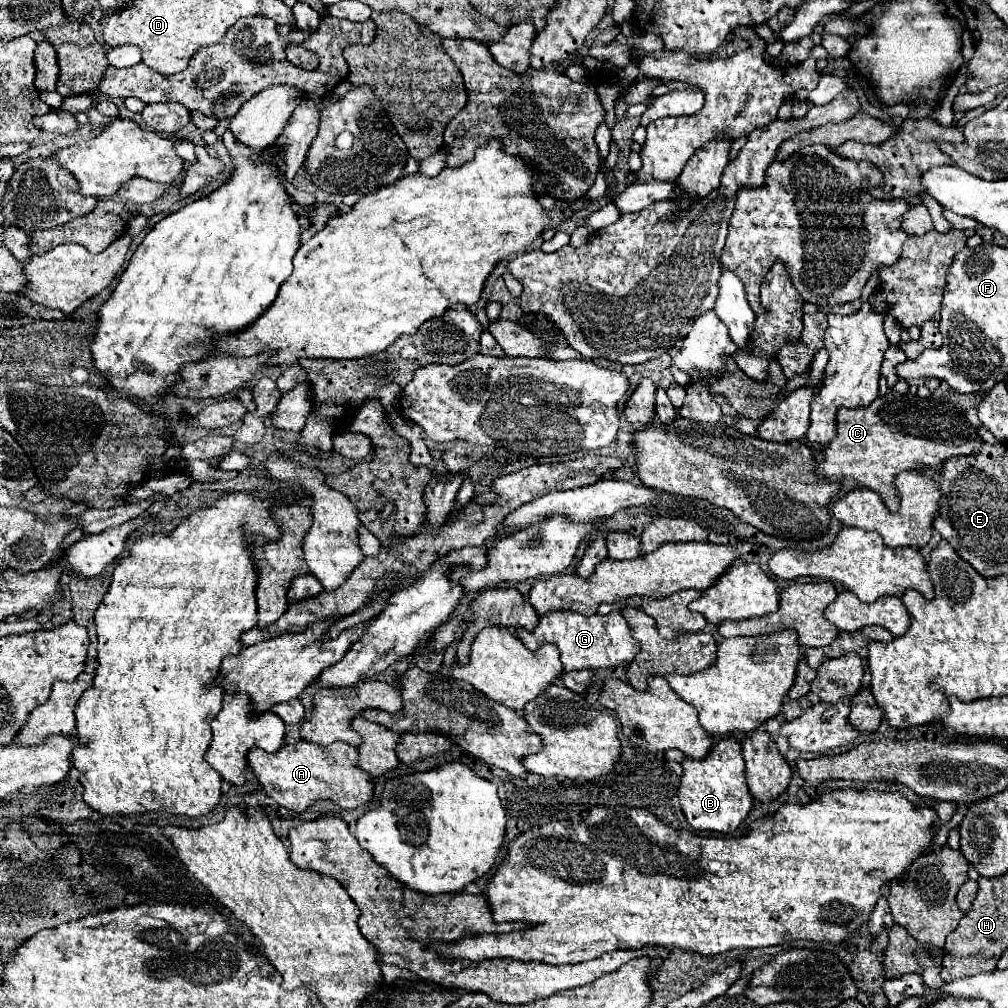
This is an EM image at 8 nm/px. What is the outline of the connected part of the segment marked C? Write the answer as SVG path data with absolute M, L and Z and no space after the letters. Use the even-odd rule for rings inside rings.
M935 381L931 399L921 399L913 393L889 393L863 409L839 409L837 435L823 447L823 459L817 463L815 473L825 479L853 479L861 487L879 493L889 511L897 511L899 499L893 489L897 473L937 467L949 457L973 455L981 447L977 427L969 423L967 411L957 403L959 397L947 389L947 383Z

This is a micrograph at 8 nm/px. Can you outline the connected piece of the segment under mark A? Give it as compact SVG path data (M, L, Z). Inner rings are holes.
M299 741L283 745L275 753L255 747L247 753L247 763L261 789L279 805L293 811L305 811L317 799L333 799L343 809L355 809L373 797L371 775L357 767L357 749L343 741L331 743L329 747Z

